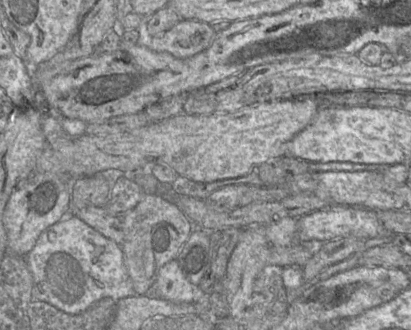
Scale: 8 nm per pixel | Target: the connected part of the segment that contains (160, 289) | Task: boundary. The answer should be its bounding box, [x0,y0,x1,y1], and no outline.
[154,260,194,302]

